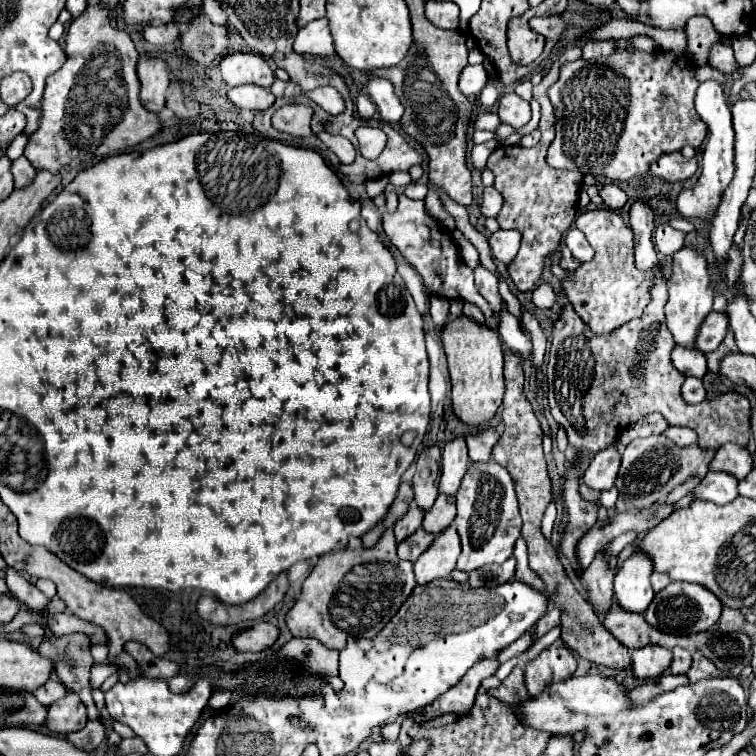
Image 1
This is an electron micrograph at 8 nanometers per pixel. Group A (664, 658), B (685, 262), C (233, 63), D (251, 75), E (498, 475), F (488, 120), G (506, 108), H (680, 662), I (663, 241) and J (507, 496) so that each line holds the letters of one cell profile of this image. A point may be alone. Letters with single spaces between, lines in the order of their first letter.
A
B
C D
E J
F
G
H
I

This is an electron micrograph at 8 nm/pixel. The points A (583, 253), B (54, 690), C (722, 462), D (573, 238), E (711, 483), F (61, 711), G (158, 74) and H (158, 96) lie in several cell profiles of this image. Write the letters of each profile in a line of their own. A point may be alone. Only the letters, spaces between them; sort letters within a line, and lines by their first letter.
A D
B
C
E
F
G H

